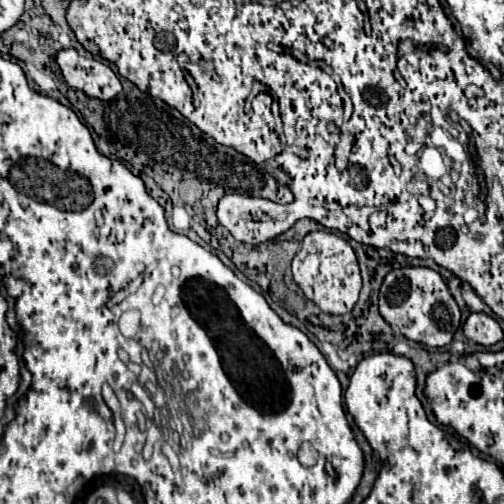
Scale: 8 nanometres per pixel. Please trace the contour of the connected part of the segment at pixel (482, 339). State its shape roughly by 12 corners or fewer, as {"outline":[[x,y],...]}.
{"outline":[[471,313],[463,333],[483,347],[503,339],[499,323]]}

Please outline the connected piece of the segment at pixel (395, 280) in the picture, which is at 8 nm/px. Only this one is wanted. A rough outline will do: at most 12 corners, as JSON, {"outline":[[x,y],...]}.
{"outline":[[429,267],[391,271],[381,317],[401,335],[445,347],[461,311]]}

